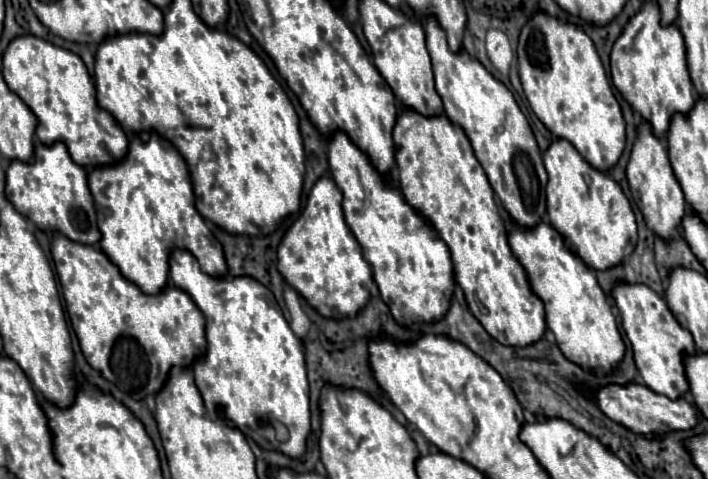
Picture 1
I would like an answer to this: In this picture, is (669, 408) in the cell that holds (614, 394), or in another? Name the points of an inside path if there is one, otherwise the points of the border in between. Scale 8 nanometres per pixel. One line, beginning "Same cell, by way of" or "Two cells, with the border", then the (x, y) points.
Same cell, by way of (648, 409)

